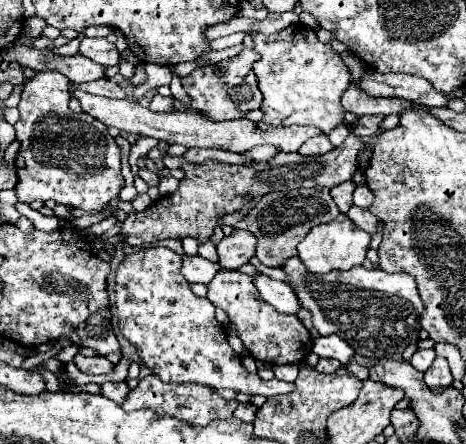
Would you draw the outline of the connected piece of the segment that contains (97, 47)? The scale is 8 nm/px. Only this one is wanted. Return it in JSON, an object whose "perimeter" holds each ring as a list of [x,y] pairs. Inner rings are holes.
{"perimeter":[[[83,38],[79,52],[101,66],[115,66],[121,60],[119,50],[107,38]]]}

